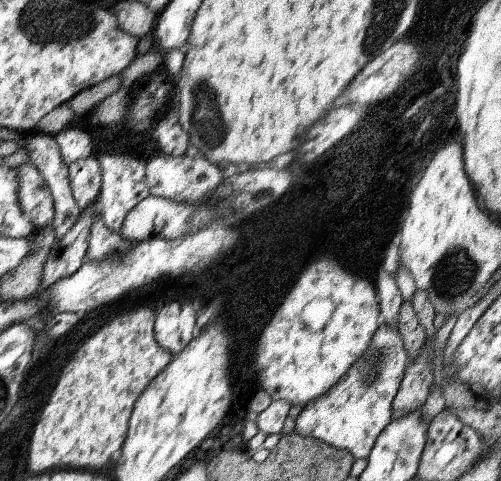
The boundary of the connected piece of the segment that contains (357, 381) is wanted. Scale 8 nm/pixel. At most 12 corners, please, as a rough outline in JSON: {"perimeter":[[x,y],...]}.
{"perimeter":[[397,327],[327,393],[294,432],[366,459],[393,419],[409,356]]}

